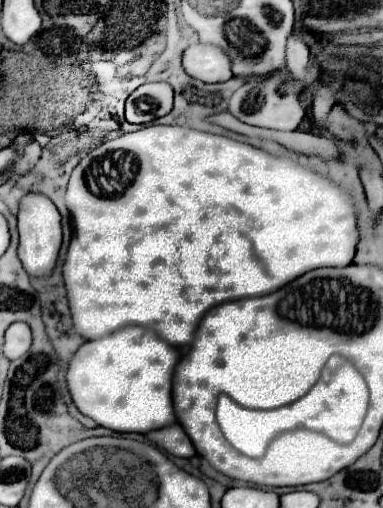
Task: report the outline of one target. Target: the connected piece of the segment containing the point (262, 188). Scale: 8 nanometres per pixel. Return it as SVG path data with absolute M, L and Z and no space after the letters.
M145 126L137 132L123 134L121 138L101 144L97 152L131 152L133 156L137 156L139 176L133 180L131 188L123 192L123 198L99 198L91 194L87 196L87 208L79 208L79 166L73 170L71 180L69 180L65 204L69 206L69 212L73 216L73 238L67 248L67 258L63 264L63 284L67 290L67 302L71 310L73 328L85 340L95 340L123 326L137 324L145 328L155 328L155 332L171 346L183 346L191 342L199 320L211 306L239 300L239 298L271 294L283 288L283 284L289 284L291 280L303 276L303 272L309 272L315 268L327 268L327 266L341 268L341 266L351 264L355 256L355 240L359 240L359 236L355 236L355 208L351 204L349 192L311 170L305 170L303 166L299 166L297 162L291 162L289 158L271 156L265 150L235 142L227 136L207 134L193 128L185 128L185 126Z

